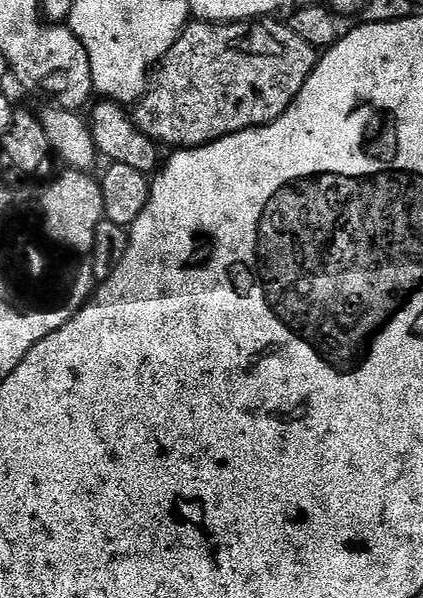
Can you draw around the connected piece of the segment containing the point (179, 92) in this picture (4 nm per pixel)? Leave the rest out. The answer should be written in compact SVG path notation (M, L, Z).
M253 19L250 21L233 21L231 23L213 23L210 21L193 20L184 26L180 32L180 38L166 51L166 55L160 60L158 68L154 73L154 80L148 86L148 92L136 102L134 106L134 120L138 128L146 136L151 137L157 143L172 145L176 149L196 149L199 145L208 145L211 141L217 141L231 133L241 133L243 129L257 129L260 125L268 125L274 119L278 119L290 107L290 103L302 91L306 79L314 71L318 60L318 50L310 47L303 39L294 35L292 28L280 19Z

